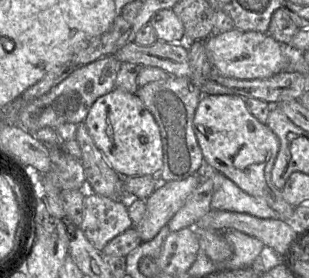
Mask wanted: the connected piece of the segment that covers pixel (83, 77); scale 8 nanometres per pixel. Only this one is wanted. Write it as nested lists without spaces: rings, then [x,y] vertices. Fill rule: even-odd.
[[[107,55],[80,67],[49,92],[22,108],[17,114],[16,125],[20,125],[30,132],[35,132],[44,127],[56,129],[64,123],[80,124],[84,122],[93,103],[115,88],[115,80],[121,66],[122,62],[114,55]]]

